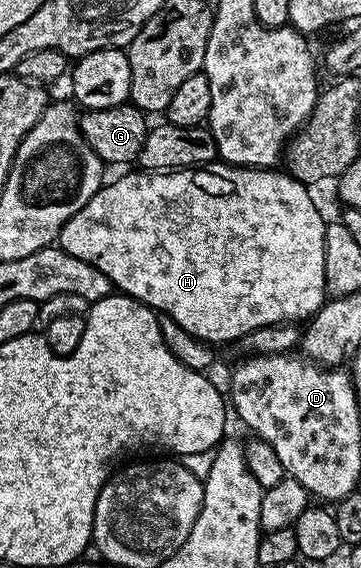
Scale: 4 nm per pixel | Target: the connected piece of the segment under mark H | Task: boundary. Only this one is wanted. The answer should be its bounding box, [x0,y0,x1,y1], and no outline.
[59,160,327,344]

